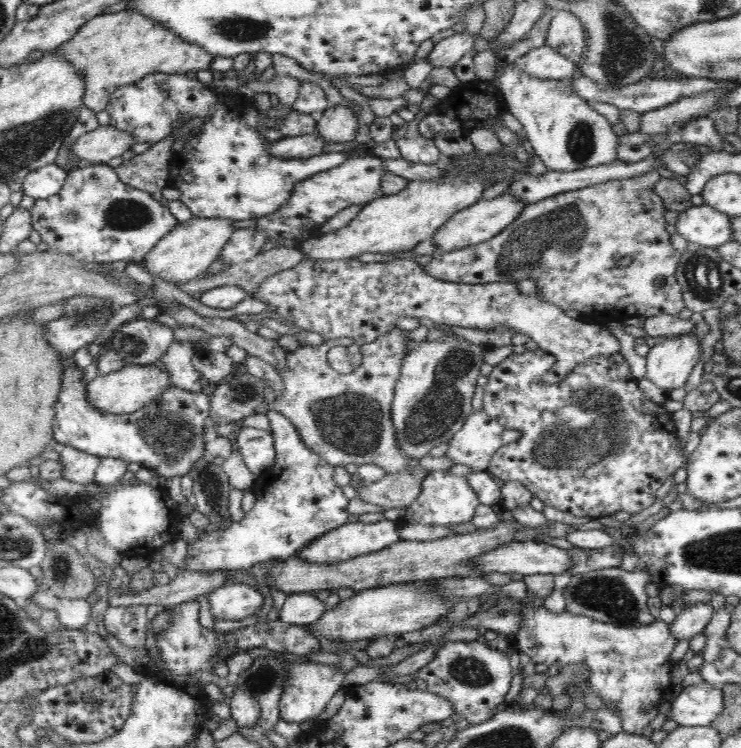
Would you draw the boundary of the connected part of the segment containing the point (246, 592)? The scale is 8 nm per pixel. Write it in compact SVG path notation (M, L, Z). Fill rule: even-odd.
M228 582L207 595L215 620L242 620L256 614L264 595L256 587Z

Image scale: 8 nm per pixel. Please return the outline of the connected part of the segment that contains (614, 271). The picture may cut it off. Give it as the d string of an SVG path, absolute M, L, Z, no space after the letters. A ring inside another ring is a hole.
M650 171L634 178L614 179L605 183L590 185L588 188L579 188L578 190L568 190L550 198L539 200L534 204L525 206L525 209L510 223L502 232L493 236L486 242L481 242L475 245L467 246L466 248L458 249L454 252L446 252L442 254L434 254L432 260L424 266L426 273L446 282L458 284L490 284L498 281L513 280L518 282L526 278L535 280L536 291L542 299L550 304L562 308L563 310L575 310L582 319L588 323L595 324L606 321L620 321L624 323L632 316L658 316L660 314L678 315L681 310L684 310L684 296L682 288L675 277L675 272L681 257L681 252L672 247L670 243L670 233L666 231L666 220L664 212L667 211L664 201L658 193L654 192L655 182L660 179L658 171ZM630 255L632 262L627 267L618 267L617 261L620 258Z

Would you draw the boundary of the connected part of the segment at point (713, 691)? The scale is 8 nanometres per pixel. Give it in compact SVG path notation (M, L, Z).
M706 681L689 685L675 696L669 719L679 726L708 726L724 708L723 689Z

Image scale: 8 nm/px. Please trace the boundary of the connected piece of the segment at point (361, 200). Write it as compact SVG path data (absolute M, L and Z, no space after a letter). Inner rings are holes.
M369 155L366 157L352 157L336 168L312 175L309 179L294 185L290 198L277 211L256 219L254 228L258 232L265 232L272 244L287 244L294 238L302 236L307 229L315 229L324 221L338 214L340 210L352 204L367 205L385 192L381 189L384 159Z

